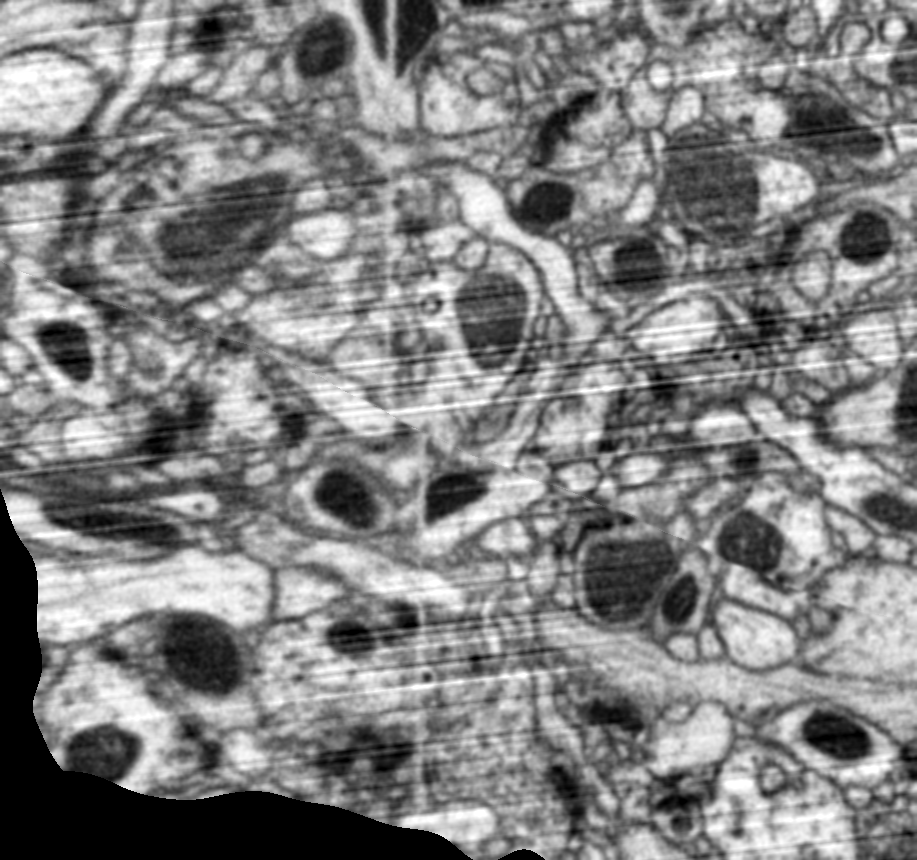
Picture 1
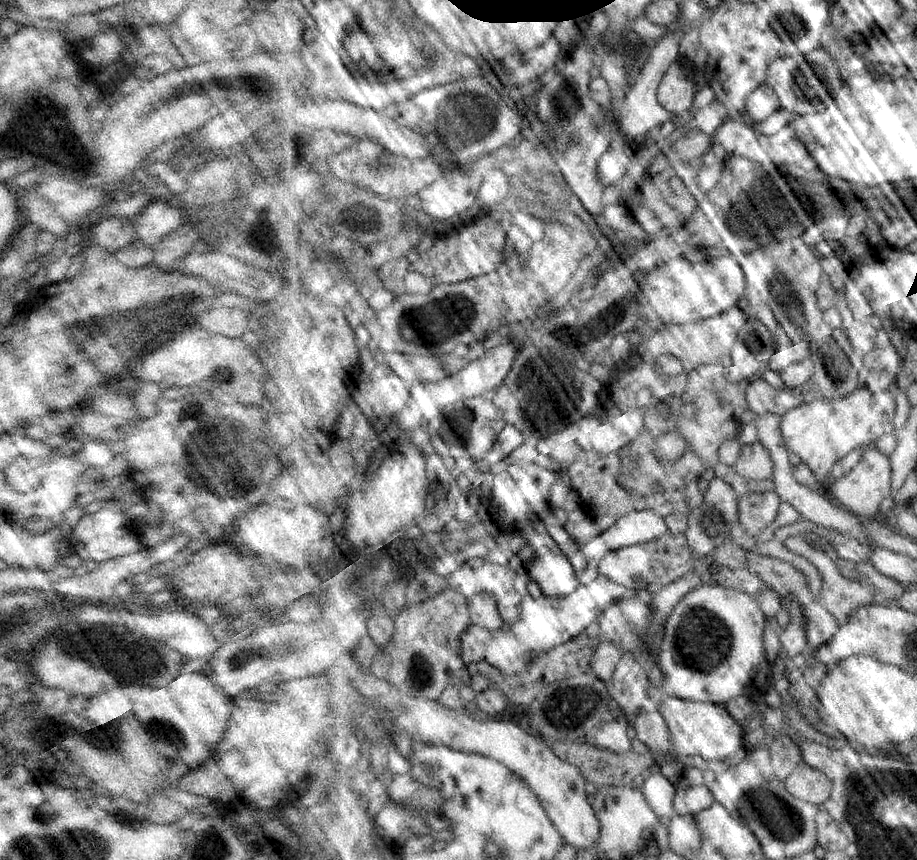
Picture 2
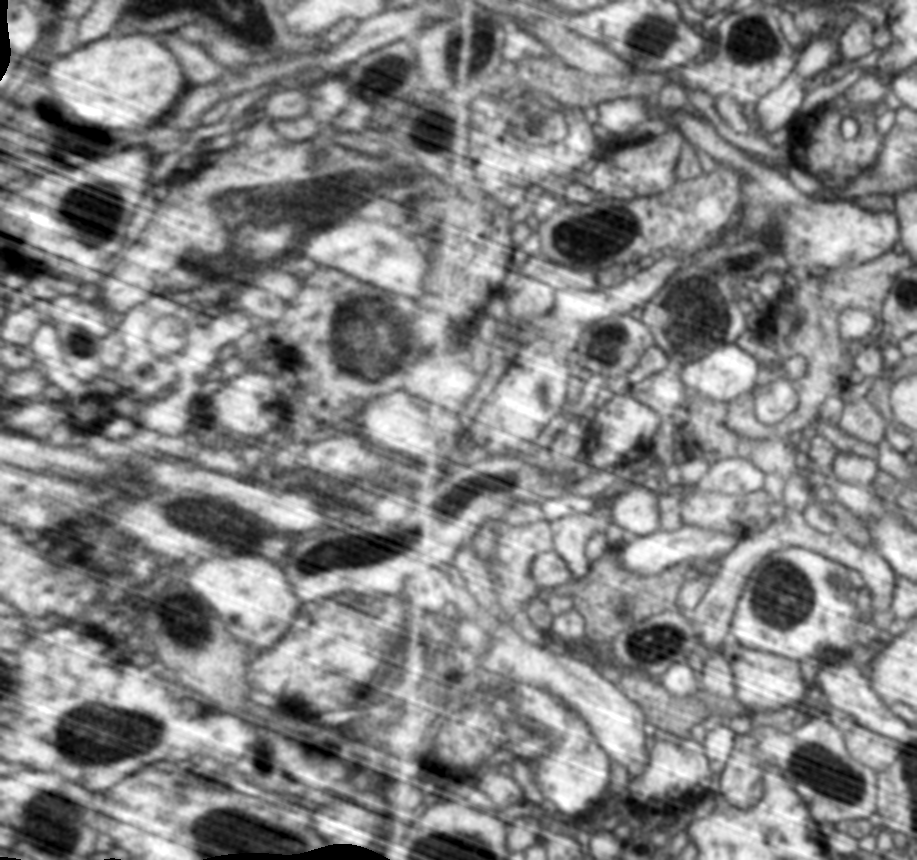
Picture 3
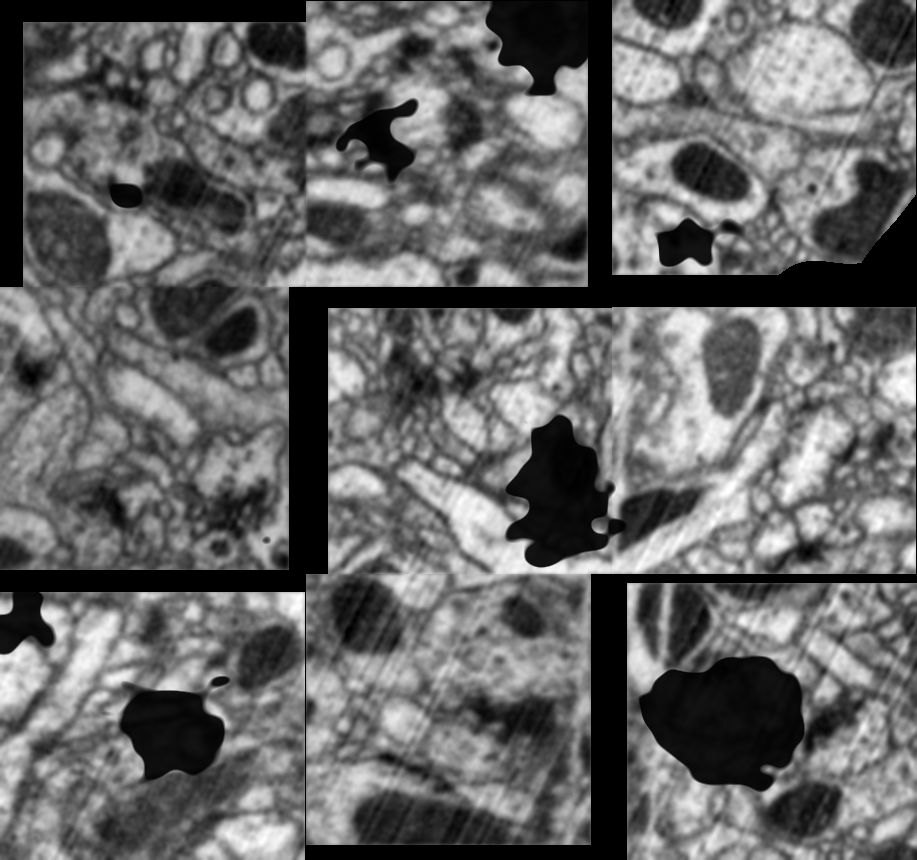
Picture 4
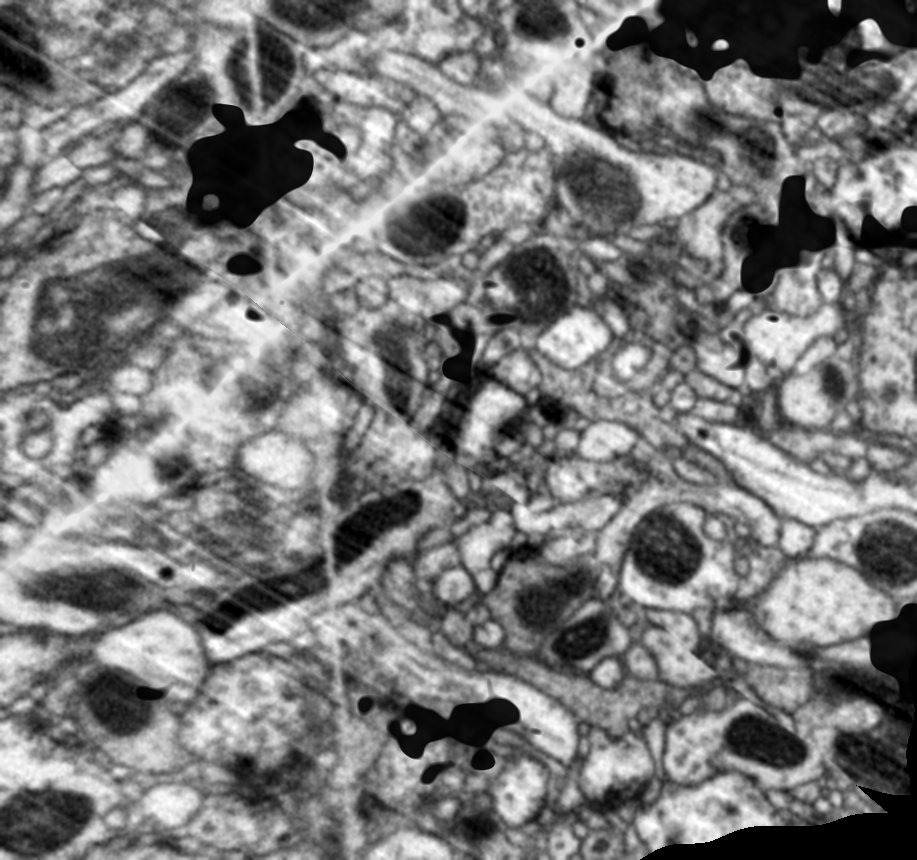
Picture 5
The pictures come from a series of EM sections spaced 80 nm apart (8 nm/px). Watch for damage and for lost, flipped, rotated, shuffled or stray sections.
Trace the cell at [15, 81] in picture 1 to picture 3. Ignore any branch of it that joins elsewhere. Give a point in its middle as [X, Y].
[128, 83]

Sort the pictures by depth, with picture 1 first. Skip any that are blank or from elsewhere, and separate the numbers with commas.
1, 4, 5, 3, 2

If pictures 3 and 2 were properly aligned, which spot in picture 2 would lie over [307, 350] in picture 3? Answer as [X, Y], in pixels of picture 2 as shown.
[167, 469]

